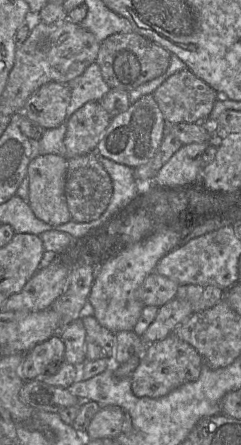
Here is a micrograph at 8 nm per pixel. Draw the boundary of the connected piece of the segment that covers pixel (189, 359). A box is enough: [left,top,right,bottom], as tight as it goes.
[131,335,203,397]

